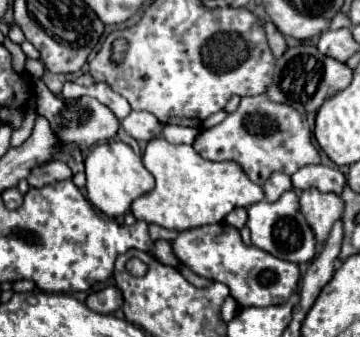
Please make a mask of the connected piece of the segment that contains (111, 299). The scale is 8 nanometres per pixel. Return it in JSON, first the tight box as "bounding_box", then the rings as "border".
{"bounding_box":[86,287,122,315],"border":[[[106,287],[98,293],[92,293],[88,299],[86,299],[86,305],[96,311],[96,313],[102,313],[102,315],[110,315],[114,313],[116,309],[120,309],[122,305],[122,295],[118,291],[118,287]]]}

